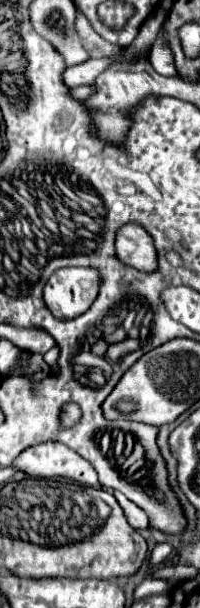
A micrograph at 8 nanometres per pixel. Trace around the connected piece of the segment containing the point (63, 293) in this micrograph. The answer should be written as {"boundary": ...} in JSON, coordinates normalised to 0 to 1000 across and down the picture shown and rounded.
{"boundary":[[[325,439],[255,452],[215,485],[245,512],[285,525],[375,525],[425,515],[485,488],[495,452],[435,439]]]}

